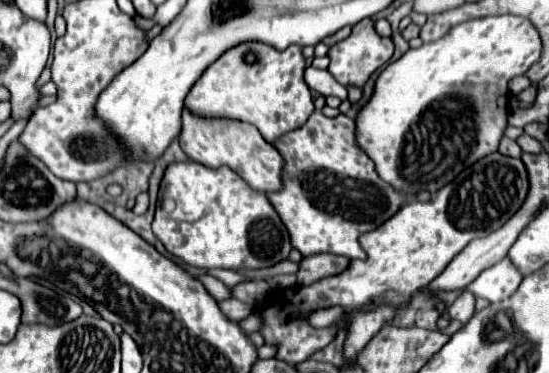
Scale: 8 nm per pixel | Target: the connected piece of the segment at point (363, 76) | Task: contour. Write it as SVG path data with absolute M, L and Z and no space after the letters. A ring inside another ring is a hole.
M363 19L359 21L351 35L339 43L335 43L327 57L331 59L329 63L329 73L341 83L341 85L357 85L357 87L363 87L365 81L369 79L369 75L373 71L377 71L381 65L385 65L393 55L393 41L391 39L385 39L381 35L377 35L375 27L373 27L373 21L371 19Z

